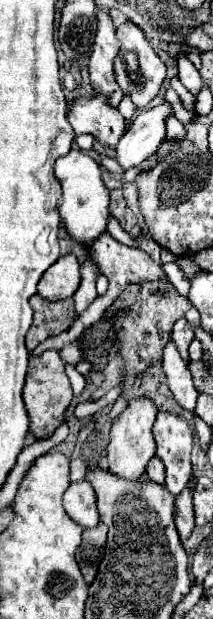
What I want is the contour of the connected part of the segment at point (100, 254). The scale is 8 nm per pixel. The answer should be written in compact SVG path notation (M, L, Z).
M110 233L100 235L100 239L96 239L96 241L92 243L92 247L90 247L88 253L90 253L92 259L98 263L100 273L108 279L108 291L106 291L102 297L98 297L98 299L88 307L88 311L84 311L84 315L80 315L80 317L74 321L74 325L72 325L68 331L60 333L58 337L52 337L52 339L42 341L42 343L32 351L31 356L39 356L46 351L46 349L58 351L58 349L60 349L62 345L66 345L68 341L78 339L86 327L90 327L90 325L94 325L96 321L102 319L104 311L118 299L118 295L120 295L128 285L132 285L132 283L142 283L142 281L168 281L164 269L162 269L158 263L154 263L148 253L144 253L142 249L132 249L132 247L126 247L126 245L118 243L116 239L112 239Z

